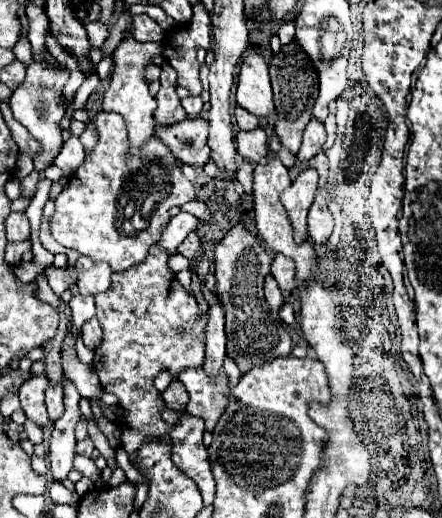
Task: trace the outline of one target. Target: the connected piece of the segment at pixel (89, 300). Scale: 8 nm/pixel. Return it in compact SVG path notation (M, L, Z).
M73 297L69 301L69 305L73 309L73 329L71 329L71 337L73 337L73 341L77 341L81 337L83 323L95 317L95 301L93 301L93 297Z

